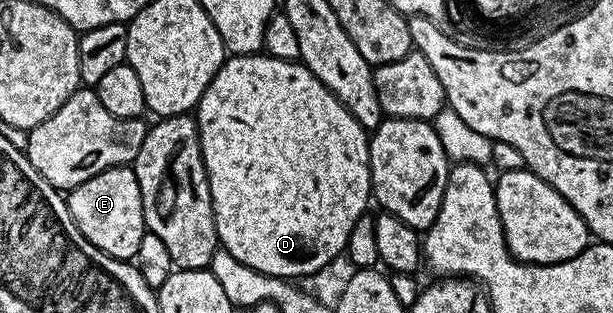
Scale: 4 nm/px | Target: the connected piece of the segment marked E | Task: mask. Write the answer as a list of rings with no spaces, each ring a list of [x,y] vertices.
[[[120,167],[117,169],[106,169],[93,179],[81,183],[76,189],[70,190],[65,197],[67,210],[77,223],[81,235],[93,243],[95,249],[101,250],[107,257],[114,257],[117,261],[130,262],[138,258],[140,249],[144,248],[143,233],[145,237],[145,226],[143,224],[143,186],[139,184],[139,177],[134,168]]]

